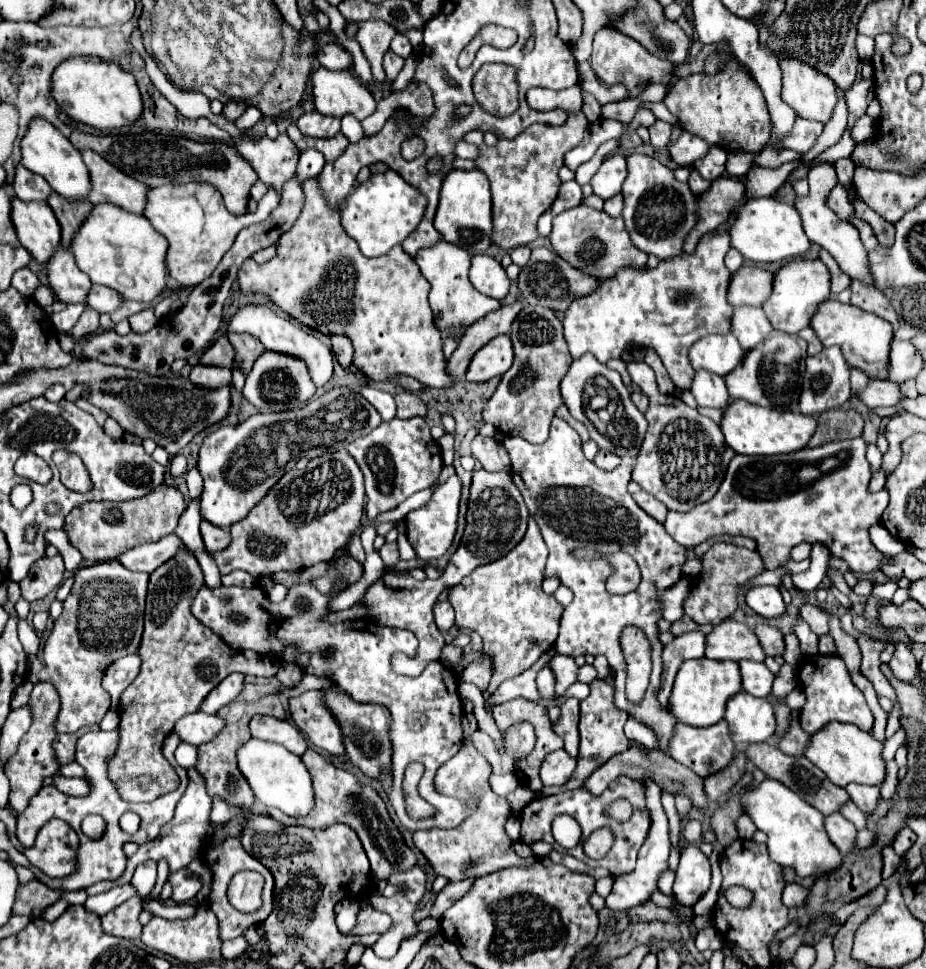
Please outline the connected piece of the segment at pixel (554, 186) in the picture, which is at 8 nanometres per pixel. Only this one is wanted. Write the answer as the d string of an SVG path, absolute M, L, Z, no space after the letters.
M569 112L563 126L539 126L533 124L513 140L499 140L495 146L479 146L479 154L473 160L491 182L493 198L493 234L491 240L503 250L527 246L537 240L537 220L557 198L561 180L557 176L563 166L567 150L583 140L583 132L589 126L585 114Z

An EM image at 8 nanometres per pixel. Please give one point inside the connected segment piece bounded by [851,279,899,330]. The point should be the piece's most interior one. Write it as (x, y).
(867, 298)

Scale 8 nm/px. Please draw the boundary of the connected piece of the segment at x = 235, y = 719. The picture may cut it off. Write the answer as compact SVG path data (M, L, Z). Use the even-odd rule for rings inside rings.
M265 696L265 698L261 698L257 702L251 702L251 704L235 700L235 702L223 706L217 712L217 716L221 716L225 720L225 728L213 740L197 746L197 764L195 764L195 768L201 772L201 776L205 776L207 792L211 796L223 798L233 808L251 808L255 804L255 796L253 796L247 780L241 776L241 772L237 768L237 758L235 758L235 750L245 740L251 738L249 730L247 730L247 724L255 714L269 714L269 716L275 716L275 718L285 718L285 708L281 706L277 696Z

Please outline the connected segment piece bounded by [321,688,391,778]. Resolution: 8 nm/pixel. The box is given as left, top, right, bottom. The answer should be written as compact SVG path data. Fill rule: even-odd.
M325 688L323 700L325 706L331 710L333 718L339 722L341 734L343 734L343 744L347 758L361 768L361 772L369 778L379 776L381 766L389 766L391 760L391 748L389 748L389 710L381 704L367 704L367 702L355 702L351 700L349 694L345 692L335 692L333 688Z

